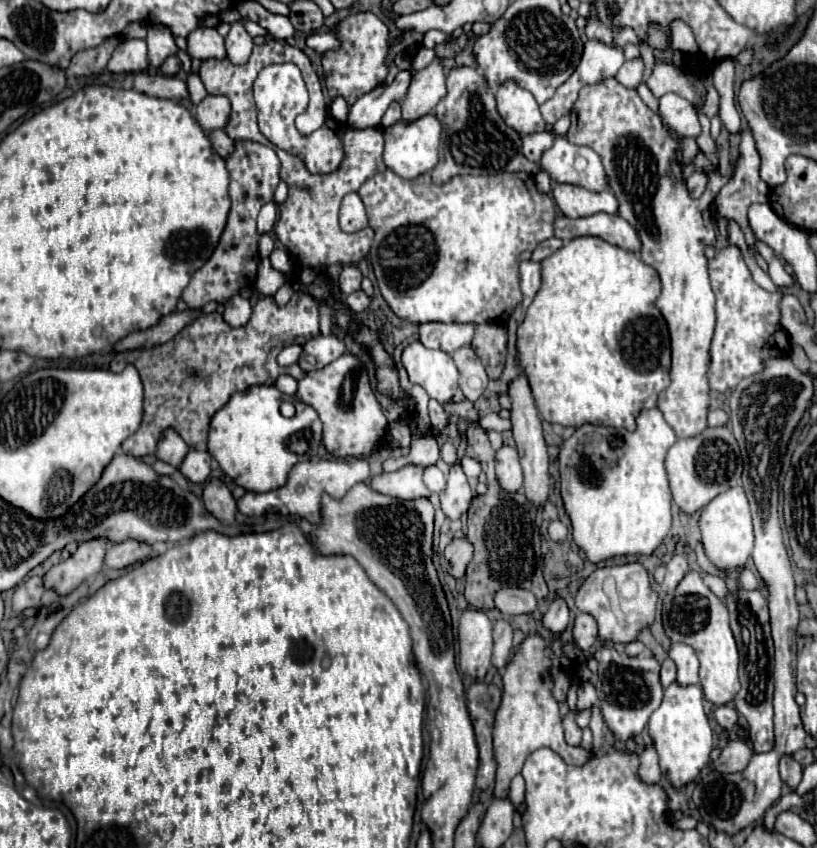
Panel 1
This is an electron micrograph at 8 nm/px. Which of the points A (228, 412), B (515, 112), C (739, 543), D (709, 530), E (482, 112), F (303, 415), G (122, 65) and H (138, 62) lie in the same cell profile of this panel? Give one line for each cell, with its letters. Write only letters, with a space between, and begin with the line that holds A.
A F
B
C D
E
G H

